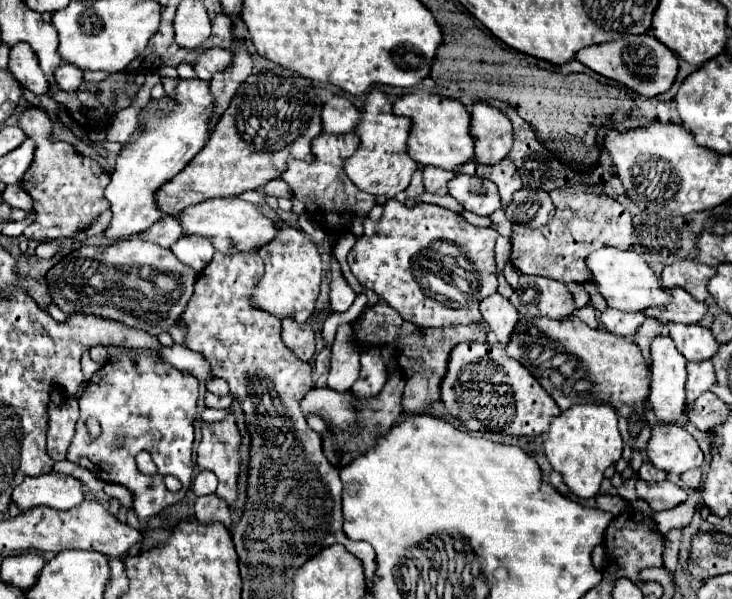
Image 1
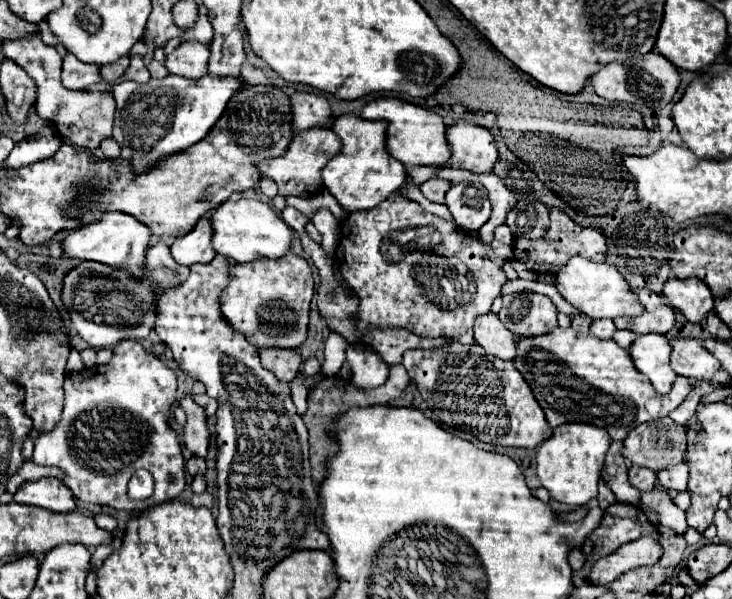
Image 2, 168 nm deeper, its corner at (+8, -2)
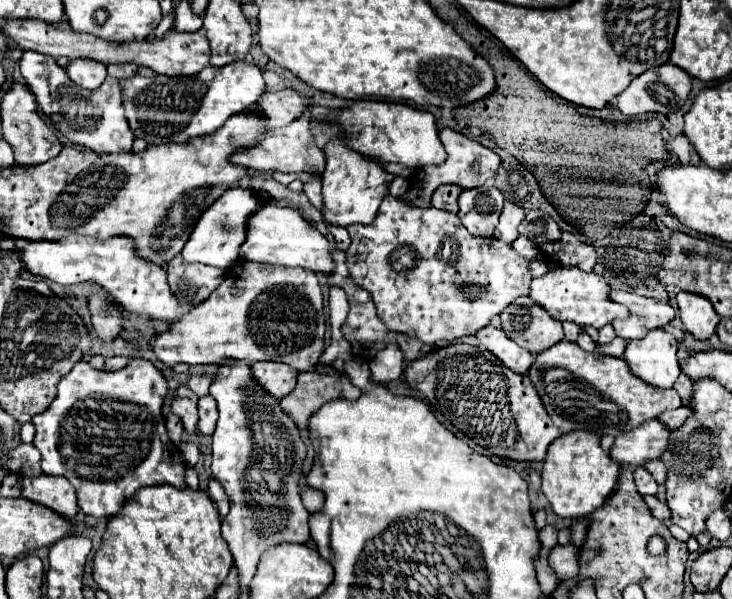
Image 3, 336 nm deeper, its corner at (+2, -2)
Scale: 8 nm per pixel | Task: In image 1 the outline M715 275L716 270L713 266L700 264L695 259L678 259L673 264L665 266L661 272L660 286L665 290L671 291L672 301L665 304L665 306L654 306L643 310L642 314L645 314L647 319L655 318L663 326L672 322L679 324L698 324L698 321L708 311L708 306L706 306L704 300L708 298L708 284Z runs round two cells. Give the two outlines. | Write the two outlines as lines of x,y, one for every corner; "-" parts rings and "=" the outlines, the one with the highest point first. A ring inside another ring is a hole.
682,258
664,267
660,286
668,291
684,289
694,299
704,302
709,295
708,284
715,275
713,266
700,264
695,259
=
684,289
671,291
672,301
665,306
654,306
642,311
645,317
655,318
663,326
667,323
698,324
698,321
707,313
708,306
705,302
694,299

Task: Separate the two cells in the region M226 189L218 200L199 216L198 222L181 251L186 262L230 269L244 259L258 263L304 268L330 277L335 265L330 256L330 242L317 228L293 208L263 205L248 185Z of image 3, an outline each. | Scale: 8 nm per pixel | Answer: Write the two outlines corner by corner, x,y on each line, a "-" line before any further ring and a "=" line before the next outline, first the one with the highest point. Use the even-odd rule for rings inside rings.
238,183
235,187
226,189
222,196
219,196
202,216
199,216
181,251
181,256
186,262
227,270
239,261
239,250
246,240
249,219
263,206
254,190
251,190
248,185
244,185
244,188
240,188
241,186
242,184
=
263,205
249,219
246,240
239,250
239,257
258,263
304,268
306,271
321,272
330,277
335,272
330,250
327,236
323,236
311,222
305,220
298,210

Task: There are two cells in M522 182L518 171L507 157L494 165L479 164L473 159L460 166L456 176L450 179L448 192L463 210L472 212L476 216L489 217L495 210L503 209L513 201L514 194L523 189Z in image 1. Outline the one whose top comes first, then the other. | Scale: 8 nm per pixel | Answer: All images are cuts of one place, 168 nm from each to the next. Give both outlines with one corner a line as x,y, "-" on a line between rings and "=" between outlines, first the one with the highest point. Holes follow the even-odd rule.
507,157
494,165
479,164
476,159
469,160
460,166
458,173
476,175
494,182
499,190
503,207
513,201
516,192
523,189
523,180
=
456,173
448,183
452,196
463,210
476,216
491,216
495,210
503,209
501,196
494,182
476,175

